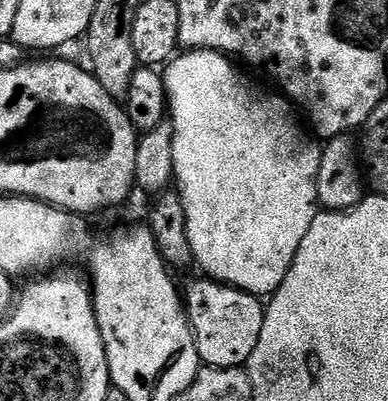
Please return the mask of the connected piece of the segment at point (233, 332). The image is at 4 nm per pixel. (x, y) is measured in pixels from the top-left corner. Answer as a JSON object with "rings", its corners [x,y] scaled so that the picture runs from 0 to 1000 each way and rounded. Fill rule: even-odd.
{"rings":[[[528,688],[513,696],[474,723],[474,771],[490,798],[490,825],[500,833],[513,895],[536,913],[631,915],[660,868],[660,848],[670,848],[680,808],[678,756],[673,763],[657,736],[611,723],[603,713],[582,713]]]}

